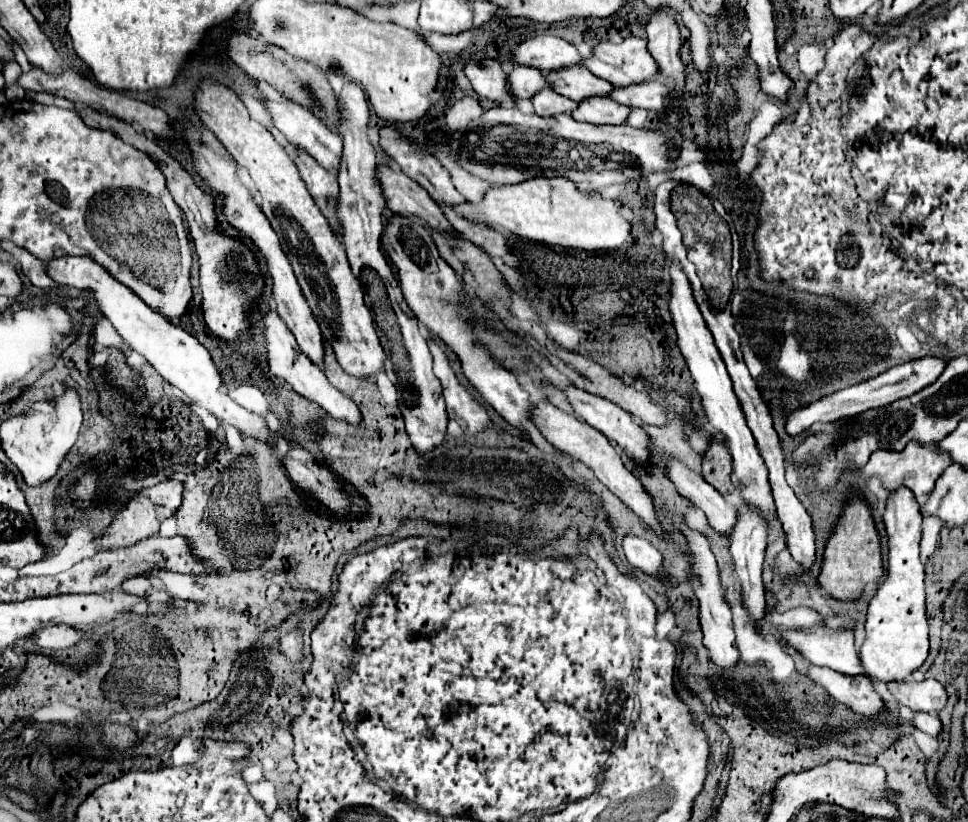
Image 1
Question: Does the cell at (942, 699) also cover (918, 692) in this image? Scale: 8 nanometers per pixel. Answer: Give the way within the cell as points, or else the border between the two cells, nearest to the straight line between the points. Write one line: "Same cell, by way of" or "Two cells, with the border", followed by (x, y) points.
Same cell, by way of (943, 696)

